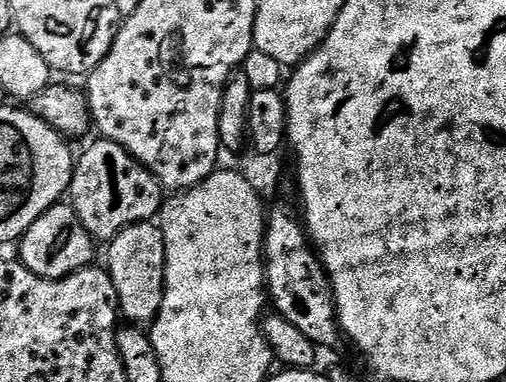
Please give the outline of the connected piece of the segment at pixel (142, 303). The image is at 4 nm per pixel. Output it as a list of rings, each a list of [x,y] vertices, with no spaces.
[[[156,222],[136,223],[127,229],[123,229],[113,239],[108,240],[109,263],[107,270],[111,281],[115,281],[115,293],[117,305],[122,316],[125,315],[130,324],[149,325],[159,313],[163,305],[163,293],[165,292],[165,242],[160,226]]]

